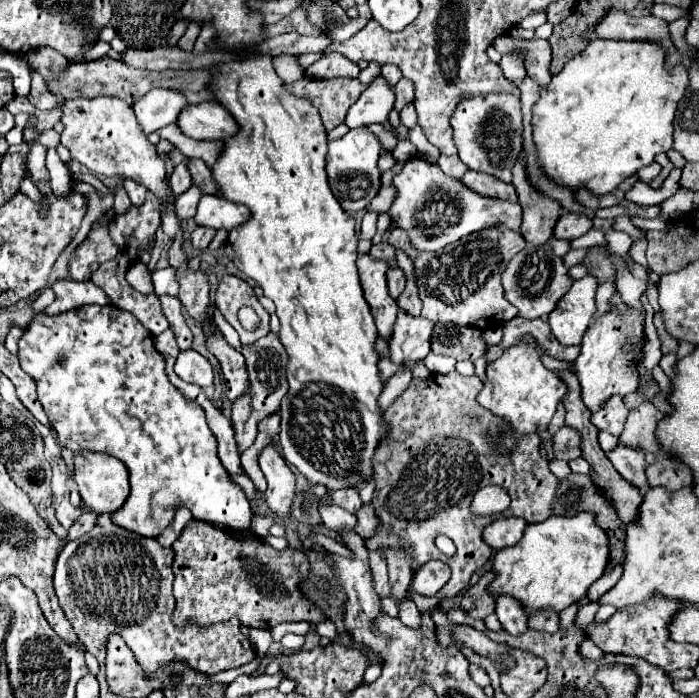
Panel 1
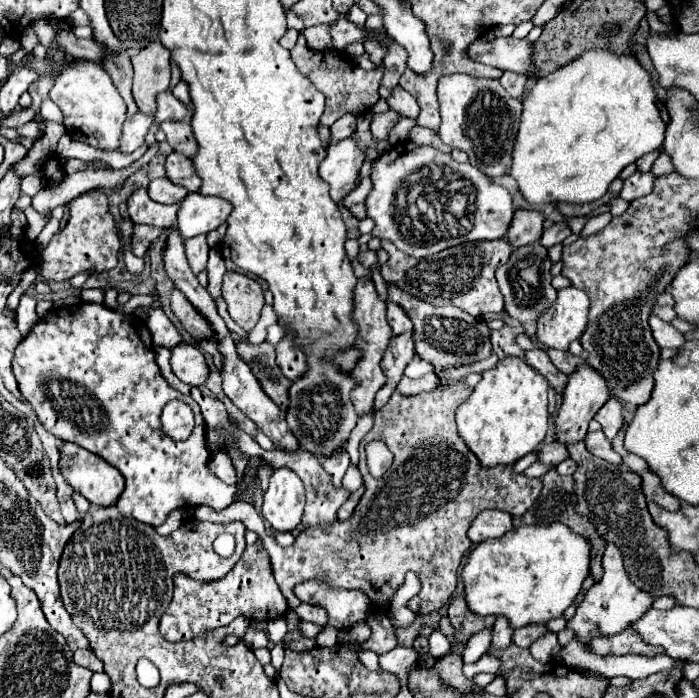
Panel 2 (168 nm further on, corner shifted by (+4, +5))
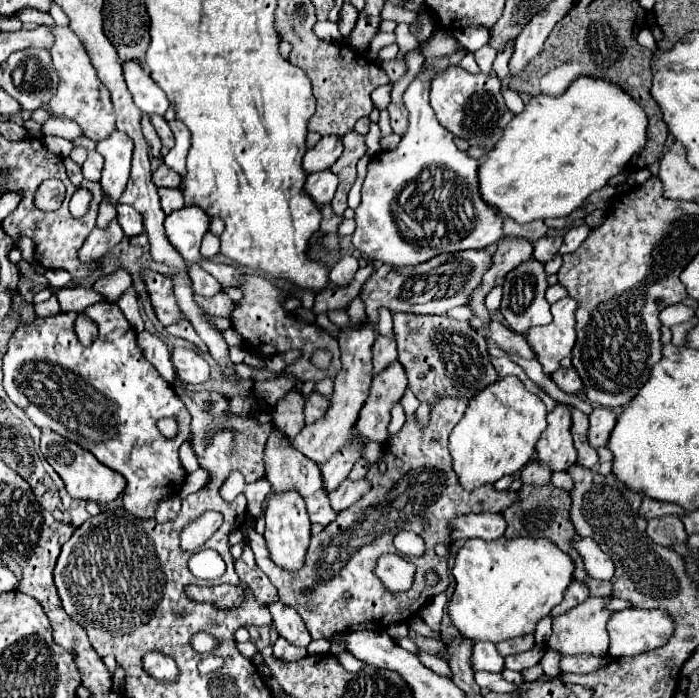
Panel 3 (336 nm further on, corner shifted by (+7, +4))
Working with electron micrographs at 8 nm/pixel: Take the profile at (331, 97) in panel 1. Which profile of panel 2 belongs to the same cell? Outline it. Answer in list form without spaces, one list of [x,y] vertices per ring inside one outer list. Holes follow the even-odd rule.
[[[300,36],[300,42],[296,44],[294,52],[292,52],[294,62],[298,64],[300,72],[304,72],[308,76],[308,80],[312,80],[312,84],[326,96],[326,110],[322,114],[320,124],[322,126],[332,126],[342,114],[346,112],[364,112],[366,108],[370,108],[372,104],[378,102],[378,86],[382,80],[382,68],[376,70],[362,70],[360,66],[356,66],[354,62],[348,62],[346,54],[342,52],[314,52],[308,50],[304,44],[304,38]]]

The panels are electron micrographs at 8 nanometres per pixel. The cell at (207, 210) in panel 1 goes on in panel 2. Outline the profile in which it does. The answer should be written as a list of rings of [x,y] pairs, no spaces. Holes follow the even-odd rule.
[[[190,192],[178,210],[178,230],[180,236],[190,238],[198,234],[208,234],[220,224],[226,222],[226,218],[232,212],[232,204],[220,198],[202,196],[200,192]]]

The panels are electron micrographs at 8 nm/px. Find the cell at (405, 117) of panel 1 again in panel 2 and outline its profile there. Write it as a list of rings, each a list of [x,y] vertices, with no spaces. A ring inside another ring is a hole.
[[[384,112],[384,114],[374,114],[372,118],[372,124],[370,124],[370,130],[372,130],[372,136],[376,140],[384,140],[388,136],[388,132],[402,120],[402,116],[398,112]]]

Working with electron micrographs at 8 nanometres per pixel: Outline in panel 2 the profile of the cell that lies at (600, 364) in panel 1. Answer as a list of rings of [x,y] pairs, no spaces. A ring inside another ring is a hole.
[[[582,364],[582,368],[578,368],[576,372],[572,372],[568,386],[564,390],[562,408],[556,416],[556,440],[560,440],[562,444],[584,440],[590,420],[596,416],[598,408],[602,408],[608,402],[608,398],[610,398],[608,382],[604,380],[604,376],[600,376],[600,372],[596,372],[594,368],[588,368],[586,364]]]

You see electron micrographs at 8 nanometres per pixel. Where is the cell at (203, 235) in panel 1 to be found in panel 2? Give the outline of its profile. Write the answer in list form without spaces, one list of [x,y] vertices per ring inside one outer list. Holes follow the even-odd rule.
[[[194,236],[190,240],[184,240],[184,248],[186,248],[186,258],[190,262],[190,268],[194,274],[198,274],[200,270],[206,268],[206,260],[208,260],[208,244],[206,244],[206,236]]]

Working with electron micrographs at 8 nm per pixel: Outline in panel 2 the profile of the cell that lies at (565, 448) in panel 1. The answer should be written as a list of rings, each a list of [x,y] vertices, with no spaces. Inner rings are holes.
[[[556,440],[544,444],[544,446],[540,448],[540,452],[538,452],[538,460],[544,462],[544,464],[554,464],[554,466],[556,466],[556,464],[560,464],[560,462],[566,460],[566,458],[568,458],[566,446],[556,444]]]

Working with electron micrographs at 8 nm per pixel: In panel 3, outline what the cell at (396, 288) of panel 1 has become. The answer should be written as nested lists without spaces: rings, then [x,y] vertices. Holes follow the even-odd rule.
[[[393,313],[393,323],[399,363],[407,373],[409,389],[419,401],[433,405],[445,397],[473,399],[481,389],[499,381],[499,375],[489,363],[485,337],[469,321],[457,321],[447,315]]]

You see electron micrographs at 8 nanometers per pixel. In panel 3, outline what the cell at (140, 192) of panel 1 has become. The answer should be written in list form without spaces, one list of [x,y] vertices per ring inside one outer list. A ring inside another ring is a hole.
[[[117,205],[117,221],[119,221],[125,237],[143,233],[143,217],[129,205]]]

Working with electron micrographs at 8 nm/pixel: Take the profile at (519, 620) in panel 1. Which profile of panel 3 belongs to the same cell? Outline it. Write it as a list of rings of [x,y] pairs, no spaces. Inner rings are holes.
[[[477,641],[471,651],[471,667],[473,671],[493,671],[501,673],[503,659],[497,653],[495,645],[489,641]]]

